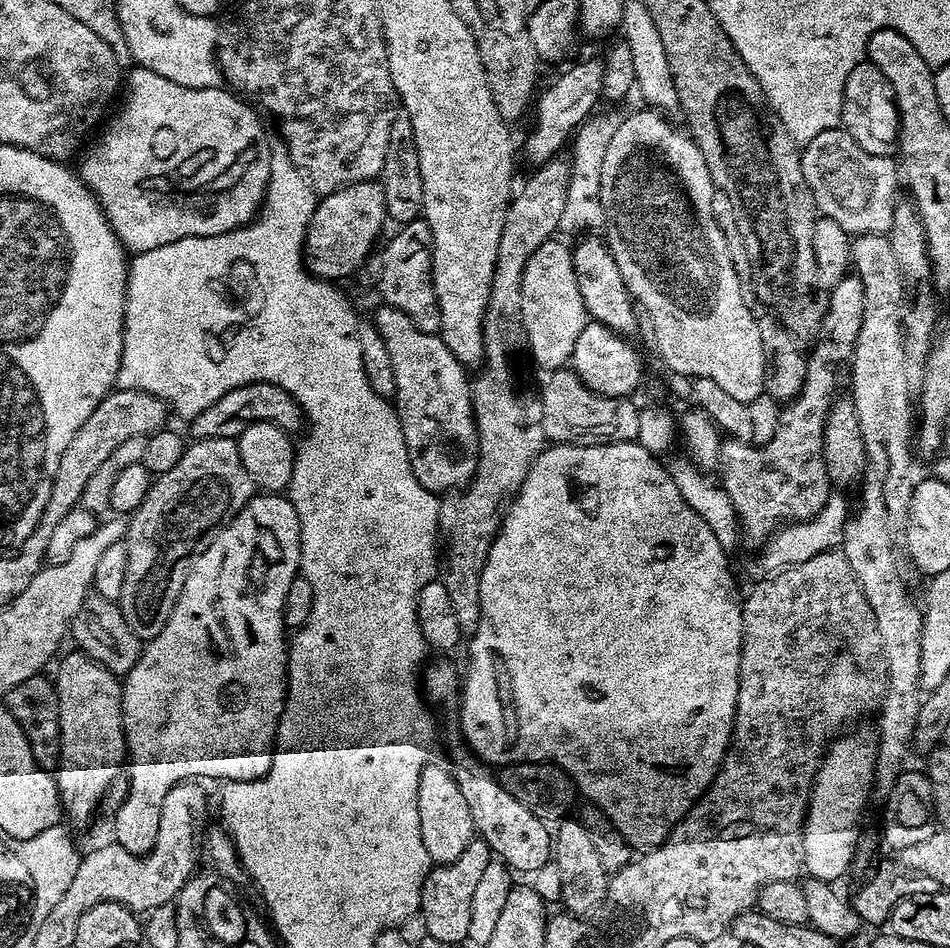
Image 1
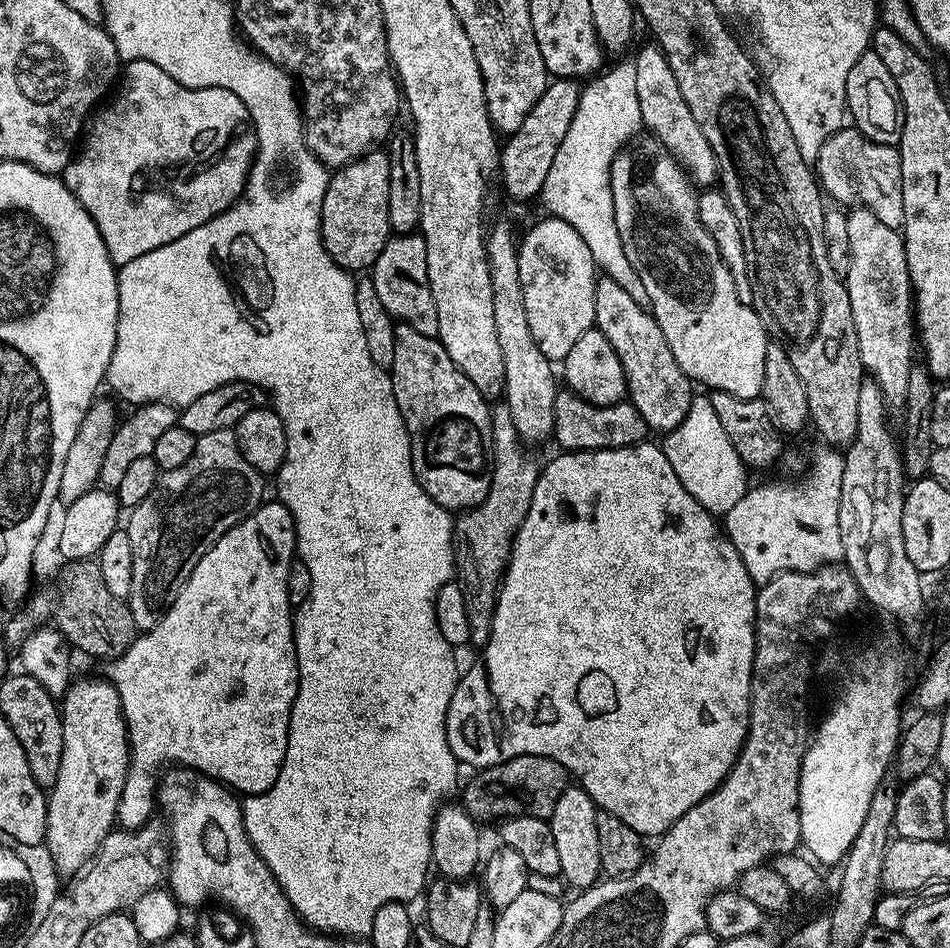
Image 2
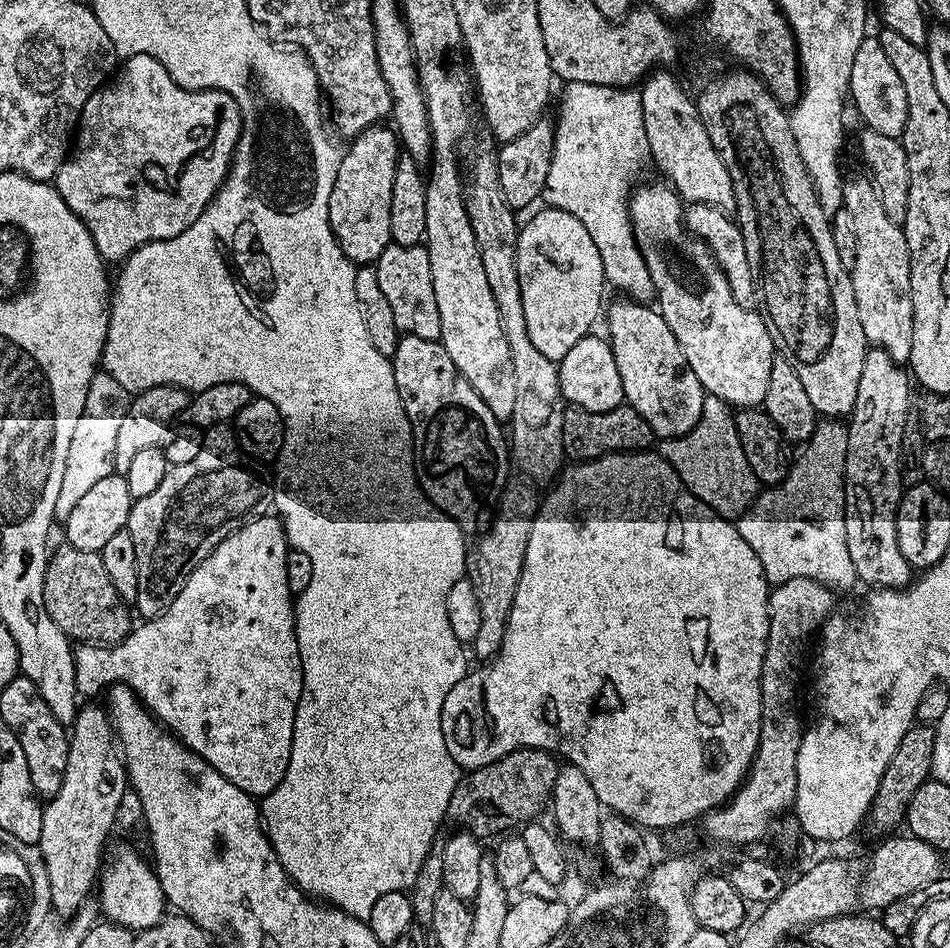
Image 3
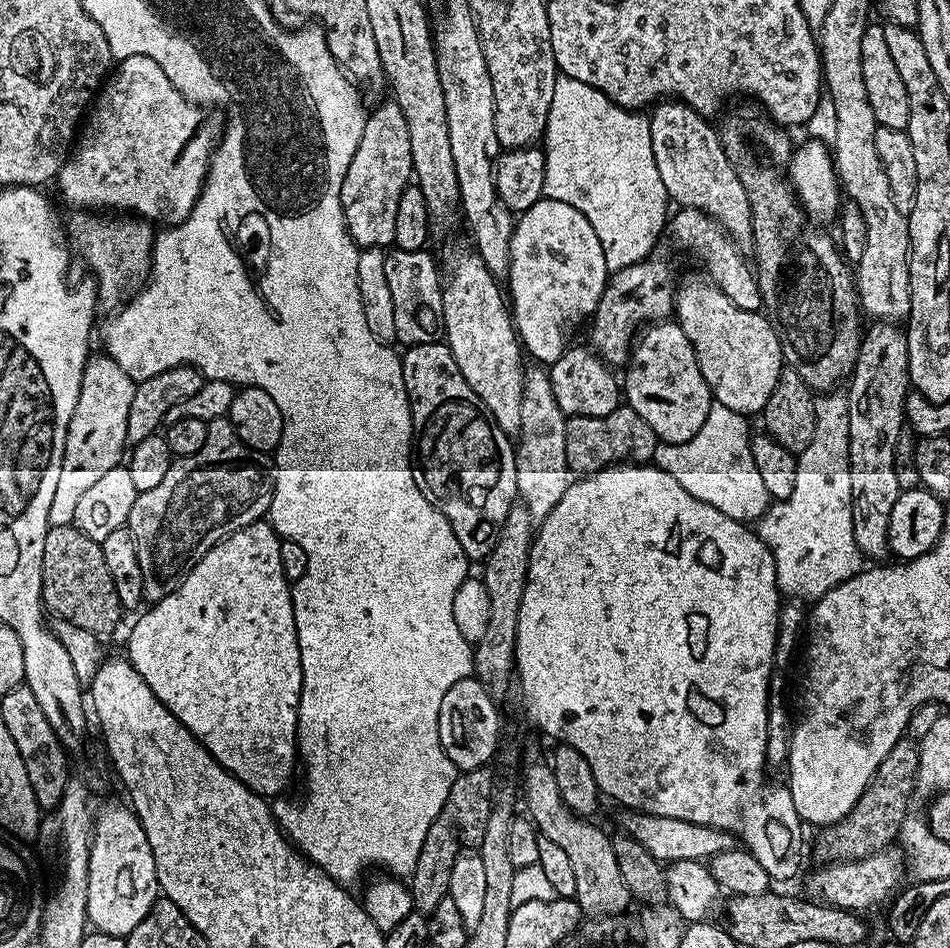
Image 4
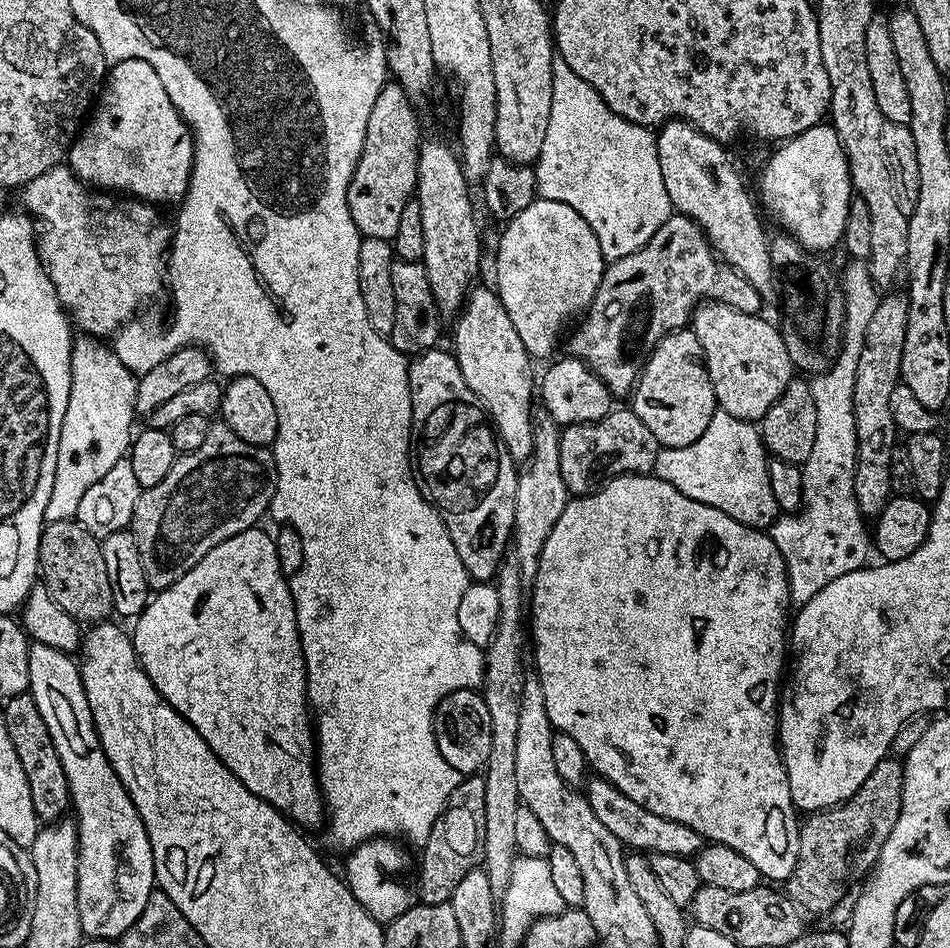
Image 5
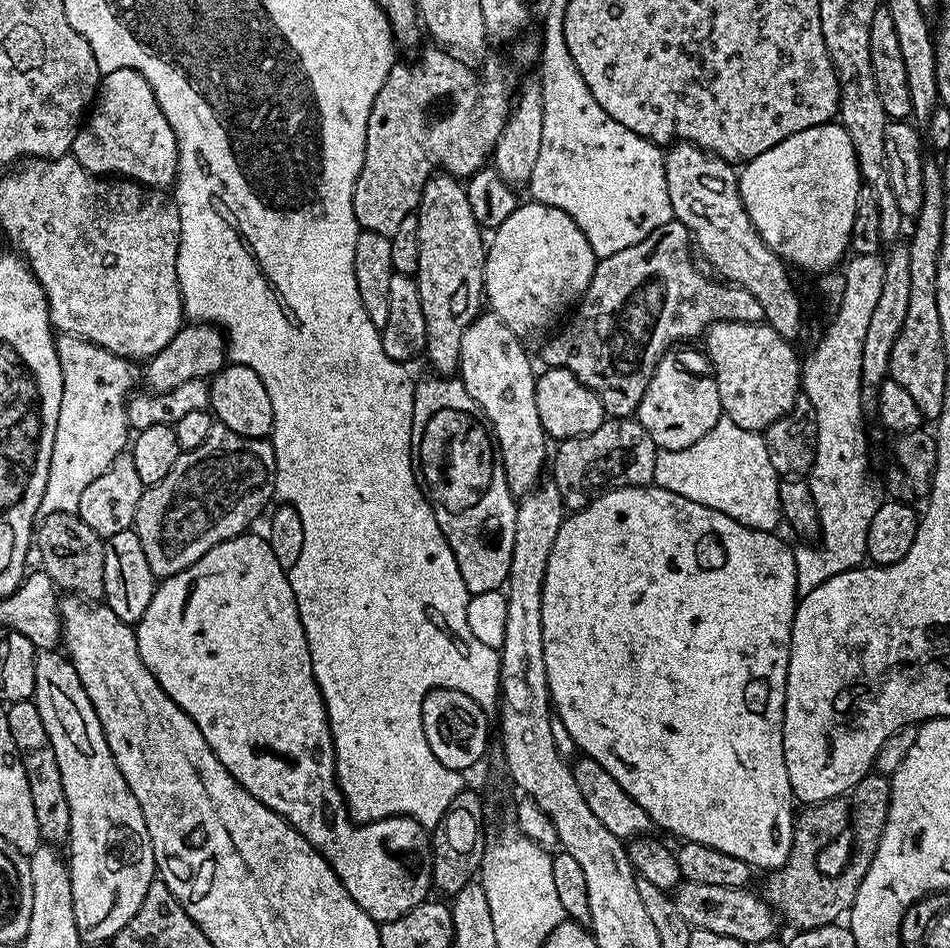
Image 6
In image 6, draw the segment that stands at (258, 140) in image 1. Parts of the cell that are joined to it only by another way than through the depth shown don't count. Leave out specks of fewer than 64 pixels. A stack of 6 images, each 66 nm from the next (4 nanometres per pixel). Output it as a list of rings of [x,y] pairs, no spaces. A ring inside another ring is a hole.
[[[129,68],[103,73],[96,99],[83,121],[80,133],[74,138],[70,154],[94,176],[134,180],[138,184],[161,190],[175,185],[176,173],[180,171],[180,151],[174,130],[170,122],[166,122],[166,114],[162,114],[162,106],[158,106],[158,98],[150,82],[146,82],[138,70]]]

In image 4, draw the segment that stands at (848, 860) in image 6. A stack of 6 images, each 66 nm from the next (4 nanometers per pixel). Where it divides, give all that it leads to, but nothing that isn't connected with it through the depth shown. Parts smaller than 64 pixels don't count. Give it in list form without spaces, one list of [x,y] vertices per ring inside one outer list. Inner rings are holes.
[[[901,738],[899,742],[882,758],[878,770],[858,798],[854,810],[846,814],[836,824],[827,825],[820,836],[820,852],[828,862],[861,860],[883,848],[895,845],[900,835],[902,822],[910,814],[912,796],[917,795],[916,775],[918,774],[918,754],[920,745],[917,741]]]

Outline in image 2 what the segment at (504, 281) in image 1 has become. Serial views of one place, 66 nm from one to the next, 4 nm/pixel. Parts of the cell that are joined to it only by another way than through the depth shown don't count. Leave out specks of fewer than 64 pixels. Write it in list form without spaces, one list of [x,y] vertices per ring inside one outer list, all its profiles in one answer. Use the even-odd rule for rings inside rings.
[[[493,407],[491,413],[493,457],[490,490],[477,508],[459,513],[454,520],[454,572],[464,590],[466,614],[470,622],[470,641],[476,646],[482,646],[488,641],[496,593],[500,590],[504,567],[512,552],[512,539],[530,510],[530,498],[534,498],[534,486],[541,469],[539,463],[532,461],[531,454],[524,452],[525,441],[520,439],[508,407]]]

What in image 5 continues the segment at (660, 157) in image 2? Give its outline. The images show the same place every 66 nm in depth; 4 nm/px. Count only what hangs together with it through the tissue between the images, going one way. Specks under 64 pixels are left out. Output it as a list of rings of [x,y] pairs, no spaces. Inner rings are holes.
[[[704,302],[692,313],[690,321],[691,330],[700,343],[704,369],[710,374],[710,382],[714,386],[719,411],[734,414],[734,418],[749,422],[761,420],[766,410],[770,410],[770,406],[778,402],[782,390],[786,390],[786,386],[794,378],[790,354],[786,354],[786,342],[779,327],[764,319],[763,315],[742,314],[742,310],[734,310],[725,304]]]

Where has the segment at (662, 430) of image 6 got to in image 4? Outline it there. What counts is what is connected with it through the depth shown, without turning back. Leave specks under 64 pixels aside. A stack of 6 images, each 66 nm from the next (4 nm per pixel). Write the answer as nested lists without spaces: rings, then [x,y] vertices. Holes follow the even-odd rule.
[[[657,322],[647,325],[642,335],[633,343],[626,365],[628,373],[622,376],[622,396],[627,407],[633,408],[654,430],[657,441],[665,444],[681,444],[706,422],[714,397],[690,346],[690,338],[675,322]]]

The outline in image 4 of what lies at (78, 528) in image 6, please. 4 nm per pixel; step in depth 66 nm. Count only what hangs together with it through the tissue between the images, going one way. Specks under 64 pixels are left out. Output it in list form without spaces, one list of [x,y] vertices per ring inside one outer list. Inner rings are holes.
[[[72,524],[48,529],[46,546],[42,550],[40,597],[55,619],[74,622],[74,626],[97,634],[110,631],[122,615],[118,590],[114,590],[114,578],[110,578],[100,541],[91,540]]]

